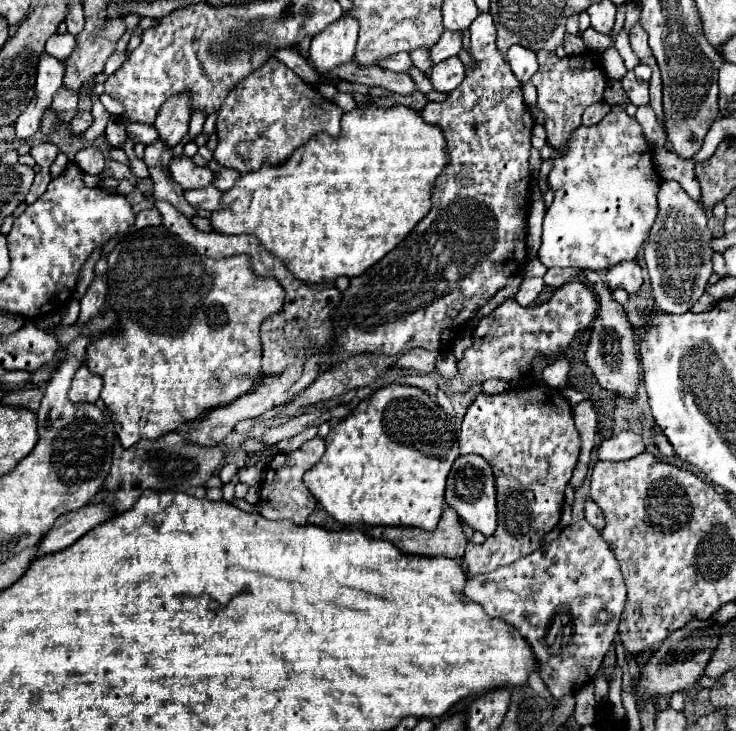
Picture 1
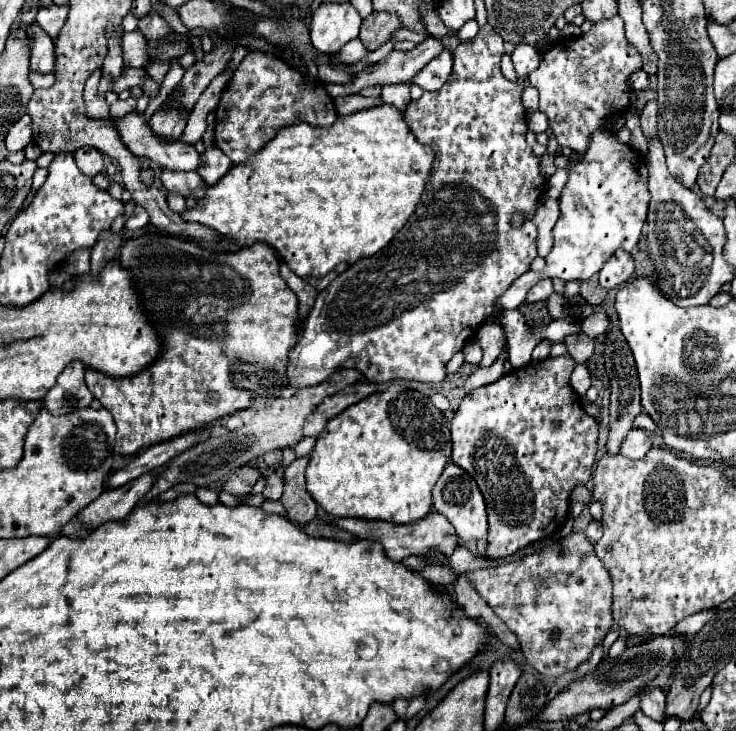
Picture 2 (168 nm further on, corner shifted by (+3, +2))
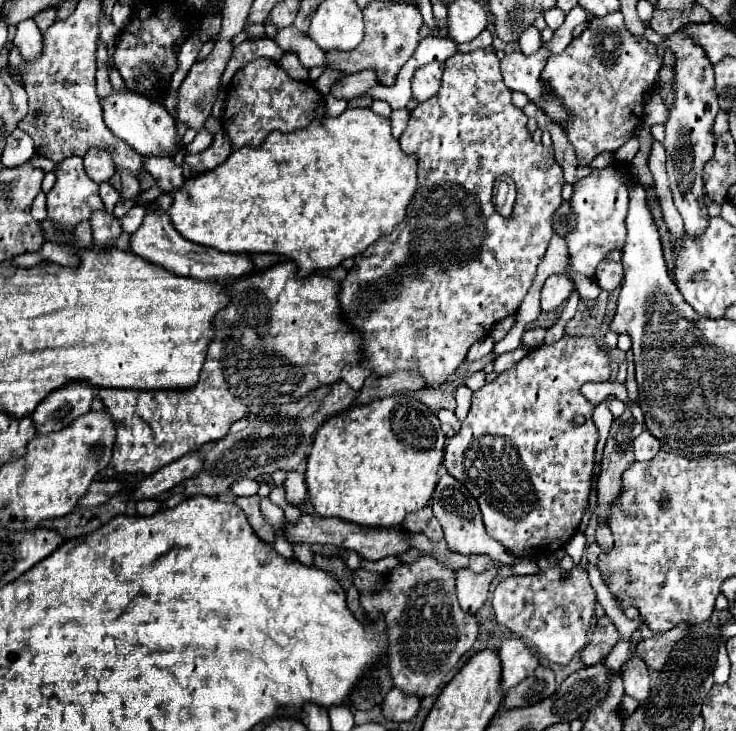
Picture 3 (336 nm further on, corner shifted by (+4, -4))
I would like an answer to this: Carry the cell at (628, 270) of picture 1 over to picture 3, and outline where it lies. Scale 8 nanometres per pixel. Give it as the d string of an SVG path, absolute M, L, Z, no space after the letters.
M612 251L608 253L608 259L604 259L596 271L596 281L600 285L602 291L614 291L616 287L620 287L624 279L624 271L622 271L622 251Z

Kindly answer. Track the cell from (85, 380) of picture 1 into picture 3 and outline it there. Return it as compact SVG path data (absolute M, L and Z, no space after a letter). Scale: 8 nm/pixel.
M66 383L64 387L48 393L44 401L32 413L38 433L60 431L70 425L76 417L90 411L94 389L90 383Z

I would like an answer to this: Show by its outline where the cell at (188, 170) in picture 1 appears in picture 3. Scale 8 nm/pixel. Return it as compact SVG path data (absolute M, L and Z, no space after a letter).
M112 91L112 95L102 101L104 109L104 121L108 129L122 141L126 141L132 149L136 149L142 157L148 155L168 155L176 157L184 151L182 143L178 143L178 131L174 119L168 115L168 111L146 99L144 95L136 95L134 91Z

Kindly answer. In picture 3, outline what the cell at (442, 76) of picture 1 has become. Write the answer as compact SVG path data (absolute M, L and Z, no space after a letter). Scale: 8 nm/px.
M428 63L420 67L412 77L412 93L416 101L428 101L436 97L436 91L440 91L440 79L442 79L444 63Z

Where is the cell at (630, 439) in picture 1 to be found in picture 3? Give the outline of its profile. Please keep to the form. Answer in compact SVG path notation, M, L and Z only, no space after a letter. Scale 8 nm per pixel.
M646 429L634 439L634 445L632 445L632 451L634 451L634 459L636 461L650 461L660 449L660 441L650 435Z

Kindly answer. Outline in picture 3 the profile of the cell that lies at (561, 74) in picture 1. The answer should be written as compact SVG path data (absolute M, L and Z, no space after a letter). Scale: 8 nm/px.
M622 13L592 19L590 27L572 39L560 55L548 57L540 79L568 111L568 119L560 127L576 149L578 167L590 165L602 151L614 153L634 135L642 119L644 95L654 87L660 67L662 61L656 57L654 45L628 35Z

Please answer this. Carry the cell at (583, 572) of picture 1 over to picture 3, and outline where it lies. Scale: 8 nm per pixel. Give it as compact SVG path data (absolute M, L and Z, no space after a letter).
M574 565L568 573L550 567L534 575L506 577L496 585L492 597L496 621L524 639L540 657L558 665L568 665L584 649L596 603L596 591L580 565Z

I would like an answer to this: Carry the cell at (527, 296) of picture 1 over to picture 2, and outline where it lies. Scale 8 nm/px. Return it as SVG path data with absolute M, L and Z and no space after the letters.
M543 279L535 287L531 287L531 291L527 293L527 303L545 301L545 299L549 299L549 295L553 295L553 281L551 279Z

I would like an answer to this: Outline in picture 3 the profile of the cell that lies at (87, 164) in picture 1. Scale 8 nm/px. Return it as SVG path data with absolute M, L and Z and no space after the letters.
M92 147L84 155L84 169L88 171L88 177L94 183L104 183L114 175L114 163L108 155L108 151Z

